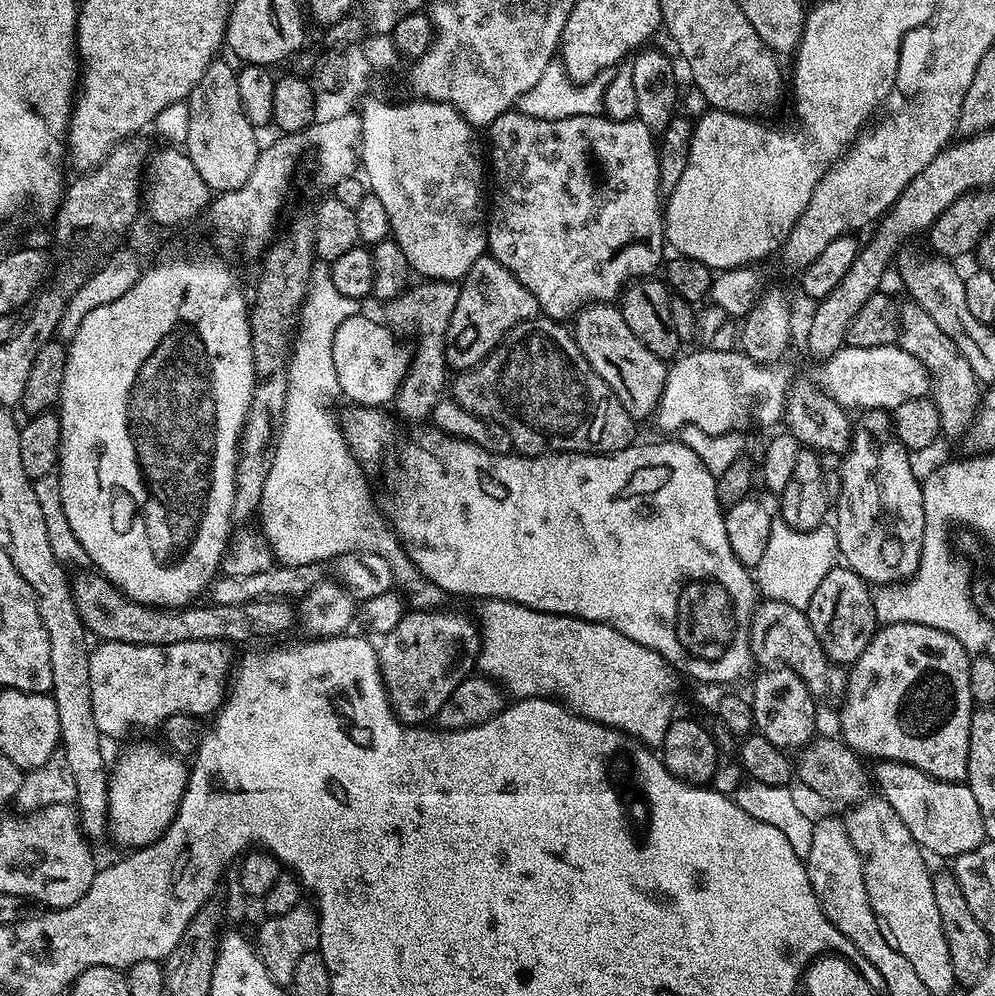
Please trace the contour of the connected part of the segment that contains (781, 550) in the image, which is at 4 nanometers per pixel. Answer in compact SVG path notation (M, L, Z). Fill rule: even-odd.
M773 519L770 526L770 542L762 553L762 562L754 569L754 579L761 597L786 602L795 608L807 609L814 590L822 583L822 578L837 567L841 559L836 529L832 526L821 526L814 530L796 530L784 520Z

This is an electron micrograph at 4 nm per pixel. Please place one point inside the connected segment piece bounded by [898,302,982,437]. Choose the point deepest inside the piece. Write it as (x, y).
(954, 388)

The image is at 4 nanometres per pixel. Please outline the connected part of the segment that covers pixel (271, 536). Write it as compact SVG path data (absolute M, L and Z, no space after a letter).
M317 259L312 266L308 292L304 295L304 305L300 307L298 331L288 357L288 389L284 417L280 423L280 435L276 438L274 462L270 466L270 474L266 474L266 486L262 490L258 516L259 519L264 519L263 536L272 548L273 557L281 565L307 561L328 562L328 559L331 561L344 556L349 550L381 555L389 562L395 583L401 584L399 587L410 597L411 607L416 610L432 610L443 605L440 603L446 600L445 592L416 569L414 562L405 554L403 544L397 540L395 531L386 523L385 517L383 520L376 514L376 508L372 505L372 494L368 490L368 480L364 477L365 469L349 450L344 433L340 431L337 413L332 413L324 405L331 402L332 396L341 395L338 378L335 377L334 362L331 360L331 344L335 331L342 322L357 315L361 308L361 301L346 298L346 294L335 288L329 261Z

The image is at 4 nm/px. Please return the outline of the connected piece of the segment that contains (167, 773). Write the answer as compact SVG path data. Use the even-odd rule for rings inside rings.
M136 744L121 754L117 764L111 765L108 777L108 827L110 836L118 843L125 844L125 849L145 848L154 843L178 814L178 806L188 785L189 765L181 757L161 748L155 748L152 744Z

